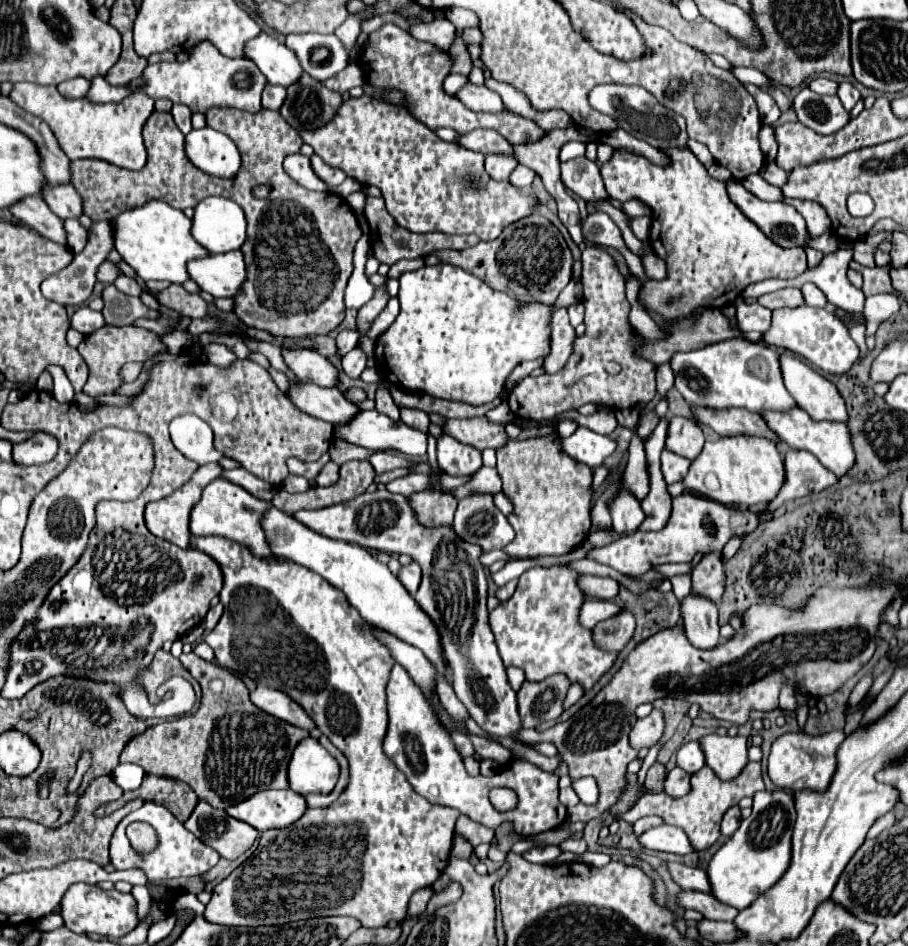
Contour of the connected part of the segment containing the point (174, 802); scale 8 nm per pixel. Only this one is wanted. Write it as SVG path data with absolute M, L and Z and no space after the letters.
M145 776L143 784L137 790L123 792L123 796L119 800L103 804L101 808L95 810L95 816L107 816L113 810L123 808L123 804L127 804L133 798L141 798L145 802L161 804L161 806L169 808L169 812L175 818L179 818L181 822L187 822L187 818L195 810L195 804L199 802L199 798L195 796L195 792L193 792L193 788L189 784L183 784L183 782L171 780L171 778Z

